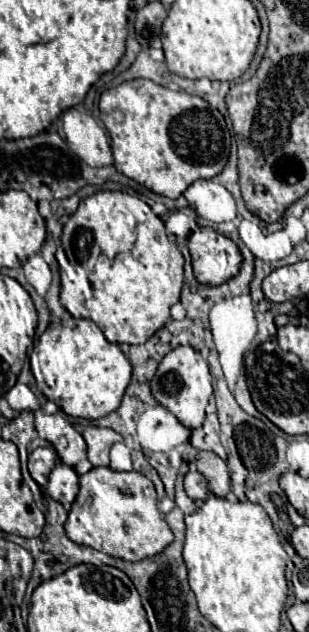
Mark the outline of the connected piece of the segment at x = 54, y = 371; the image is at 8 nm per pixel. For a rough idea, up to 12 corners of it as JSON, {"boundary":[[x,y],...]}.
{"boundary":[[89,319],[53,323],[30,367],[65,415],[115,411],[131,363]]}

